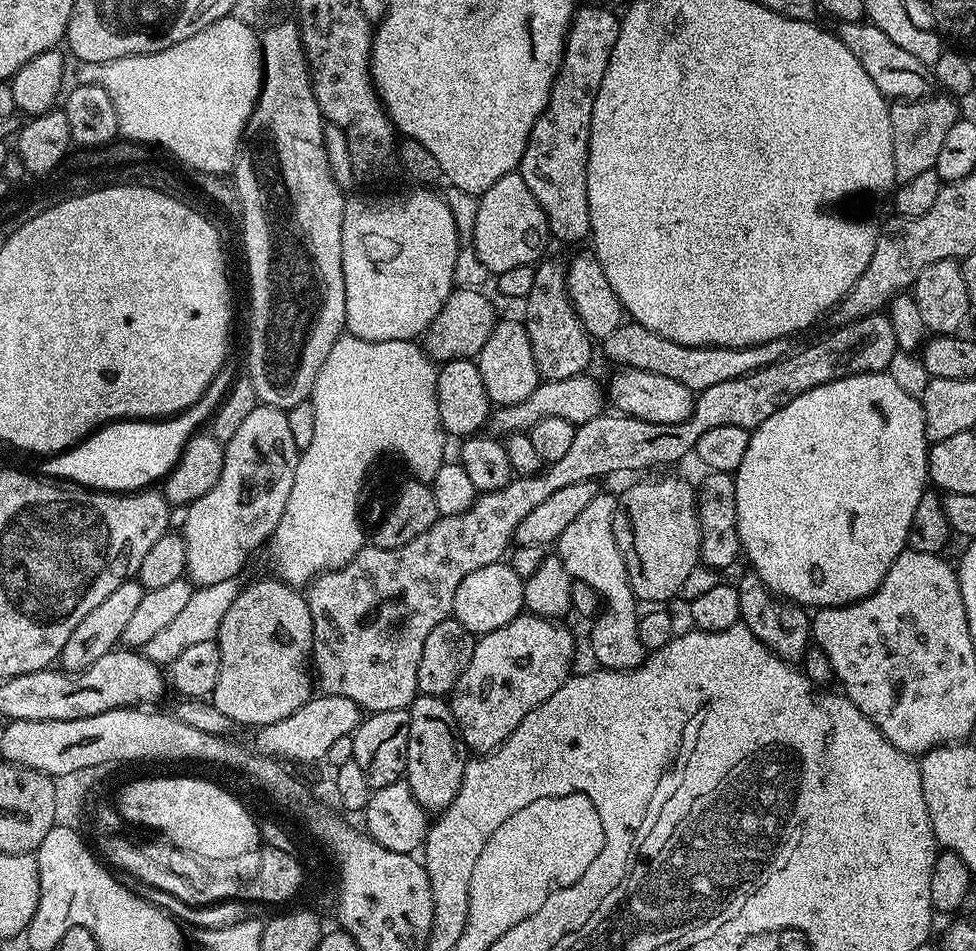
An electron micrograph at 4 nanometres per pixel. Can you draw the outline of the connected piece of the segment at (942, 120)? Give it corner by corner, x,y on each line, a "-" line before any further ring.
936,94
923,100
902,100
891,105
890,134
894,134
894,174
900,184
935,169
938,153
942,151
942,141
958,118
956,104
953,97

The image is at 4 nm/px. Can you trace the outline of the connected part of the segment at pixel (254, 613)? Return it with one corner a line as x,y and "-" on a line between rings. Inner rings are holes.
269,577
241,589
234,606
226,610
215,639
220,646
220,669
210,699
236,726
282,722
314,695
310,671
312,623
307,597
283,580

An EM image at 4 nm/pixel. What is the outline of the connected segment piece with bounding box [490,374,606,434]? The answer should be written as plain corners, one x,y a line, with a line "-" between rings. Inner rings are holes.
585,374
561,380
544,380
534,390
534,394
526,398
526,402
518,402
505,408
497,407
490,416
491,431
496,434
527,432
544,418
566,418
566,422
577,426
590,422
590,418
598,418
606,408
606,392
590,377
591,375

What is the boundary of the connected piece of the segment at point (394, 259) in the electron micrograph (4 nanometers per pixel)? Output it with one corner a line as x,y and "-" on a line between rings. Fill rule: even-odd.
412,186
409,192
392,192
389,196
351,196
347,197
342,214
342,274
346,286
346,322
344,323
347,335
357,336
366,342
394,342
395,340
411,340
423,337
428,327
438,318
438,310
450,298
454,291
455,264
462,247
458,226
455,225
454,215
445,197
428,186

